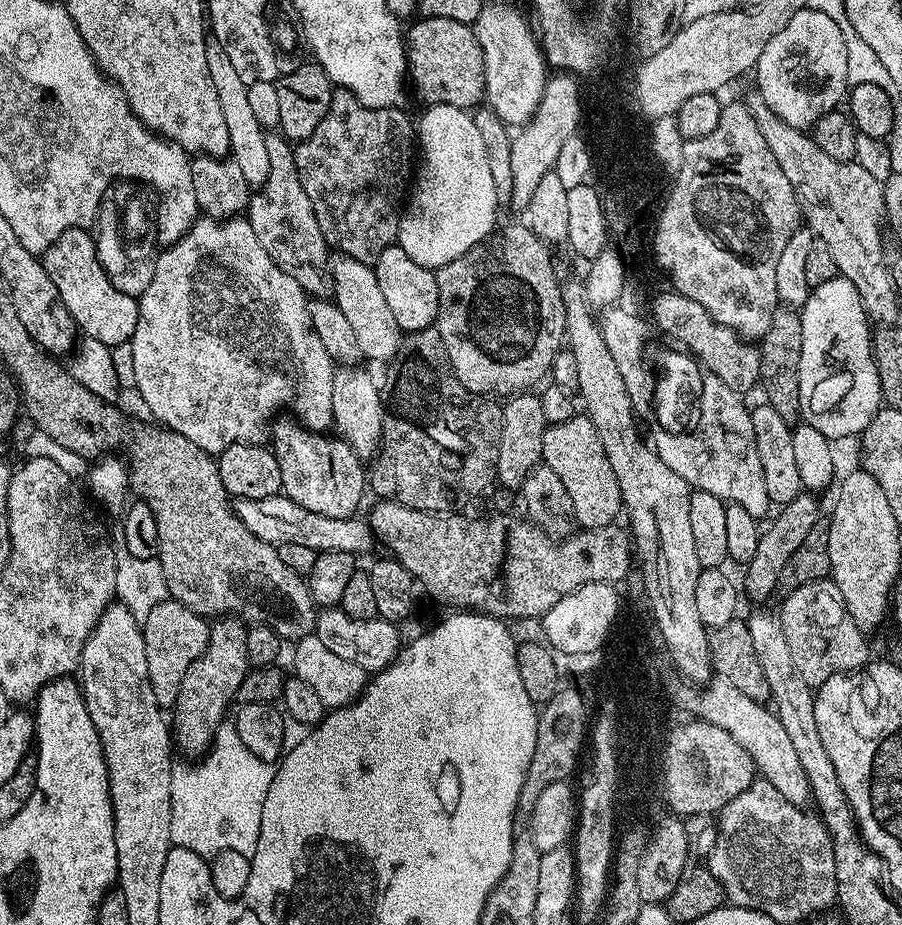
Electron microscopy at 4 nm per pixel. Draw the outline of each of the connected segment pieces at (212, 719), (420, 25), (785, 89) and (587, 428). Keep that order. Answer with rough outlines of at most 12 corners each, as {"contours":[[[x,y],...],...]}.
{"contours":[[[239,616],[211,621],[170,716],[200,758],[250,670]],[[471,24],[407,25],[410,84],[425,105],[485,99]],[[803,8],[762,50],[755,91],[811,129],[850,91],[838,22]],[[587,415],[549,424],[542,460],[581,529],[622,512],[618,478]]]}

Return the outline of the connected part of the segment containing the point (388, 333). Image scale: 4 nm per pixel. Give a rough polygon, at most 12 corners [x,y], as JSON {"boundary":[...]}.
{"boundary":[[331,261],[332,296],[365,359],[391,361],[404,334],[375,271]]}

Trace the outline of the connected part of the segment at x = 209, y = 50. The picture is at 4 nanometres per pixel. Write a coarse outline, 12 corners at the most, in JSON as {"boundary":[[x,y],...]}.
{"boundary":[[214,38],[206,70],[230,134],[230,158],[249,186],[270,174],[266,130],[248,84]]}

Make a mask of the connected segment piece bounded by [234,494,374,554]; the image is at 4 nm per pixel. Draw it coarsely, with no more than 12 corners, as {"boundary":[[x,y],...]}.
{"boundary":[[289,496],[236,500],[262,542],[368,552],[360,518],[326,518]]}

